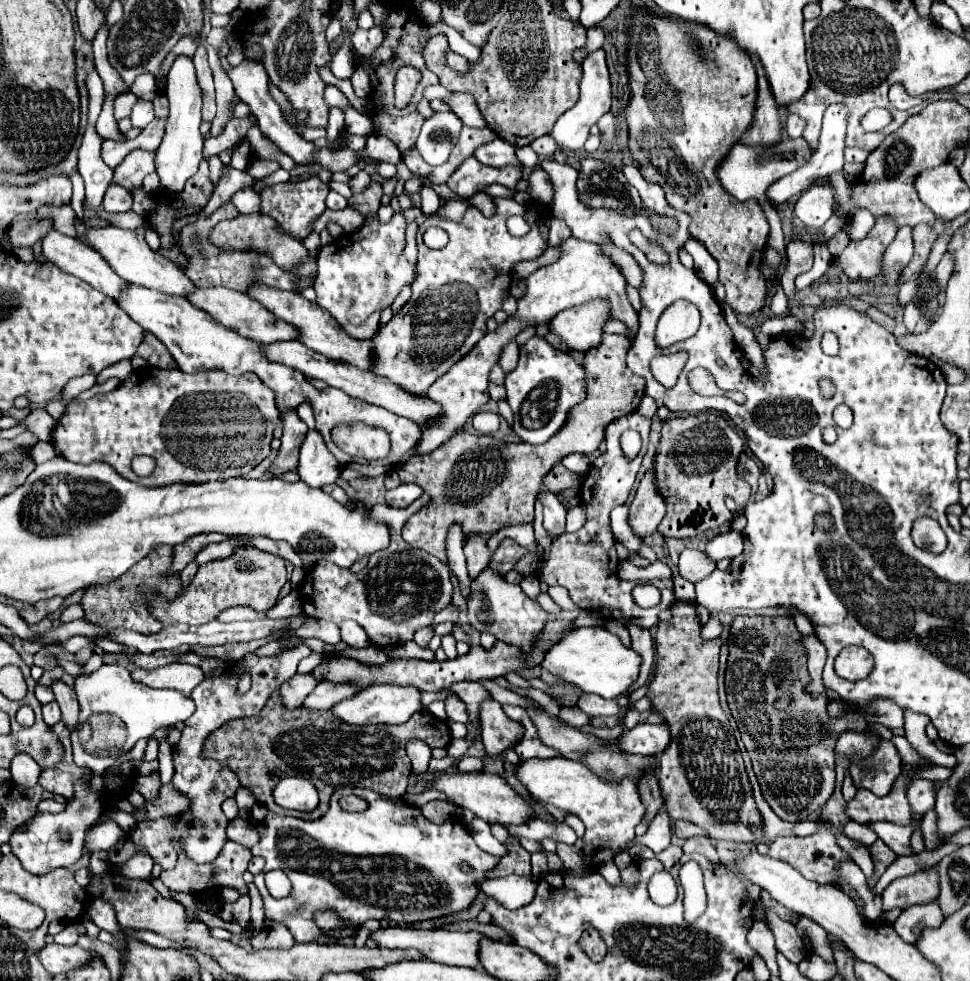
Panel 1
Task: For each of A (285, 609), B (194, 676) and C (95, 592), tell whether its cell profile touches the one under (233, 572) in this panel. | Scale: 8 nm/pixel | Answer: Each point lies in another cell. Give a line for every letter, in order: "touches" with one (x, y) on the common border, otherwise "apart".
A: touches (273, 606)
B: apart
C: touches (166, 598)

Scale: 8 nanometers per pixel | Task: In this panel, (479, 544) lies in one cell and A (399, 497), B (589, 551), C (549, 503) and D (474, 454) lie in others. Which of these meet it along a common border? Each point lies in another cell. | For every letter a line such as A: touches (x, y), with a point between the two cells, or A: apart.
A: apart
B: apart
C: apart
D: touches (483, 532)

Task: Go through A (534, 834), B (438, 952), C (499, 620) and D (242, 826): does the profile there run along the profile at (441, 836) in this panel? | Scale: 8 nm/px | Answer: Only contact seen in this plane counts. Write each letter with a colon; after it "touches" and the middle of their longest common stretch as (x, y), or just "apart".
A: apart
B: touches (405, 924)
C: apart
D: touches (256, 832)

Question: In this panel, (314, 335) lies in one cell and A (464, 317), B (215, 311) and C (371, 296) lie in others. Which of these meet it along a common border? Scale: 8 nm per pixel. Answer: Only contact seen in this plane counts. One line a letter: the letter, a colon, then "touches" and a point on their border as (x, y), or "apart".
A: touches (372, 354)
B: touches (274, 314)
C: touches (339, 323)

